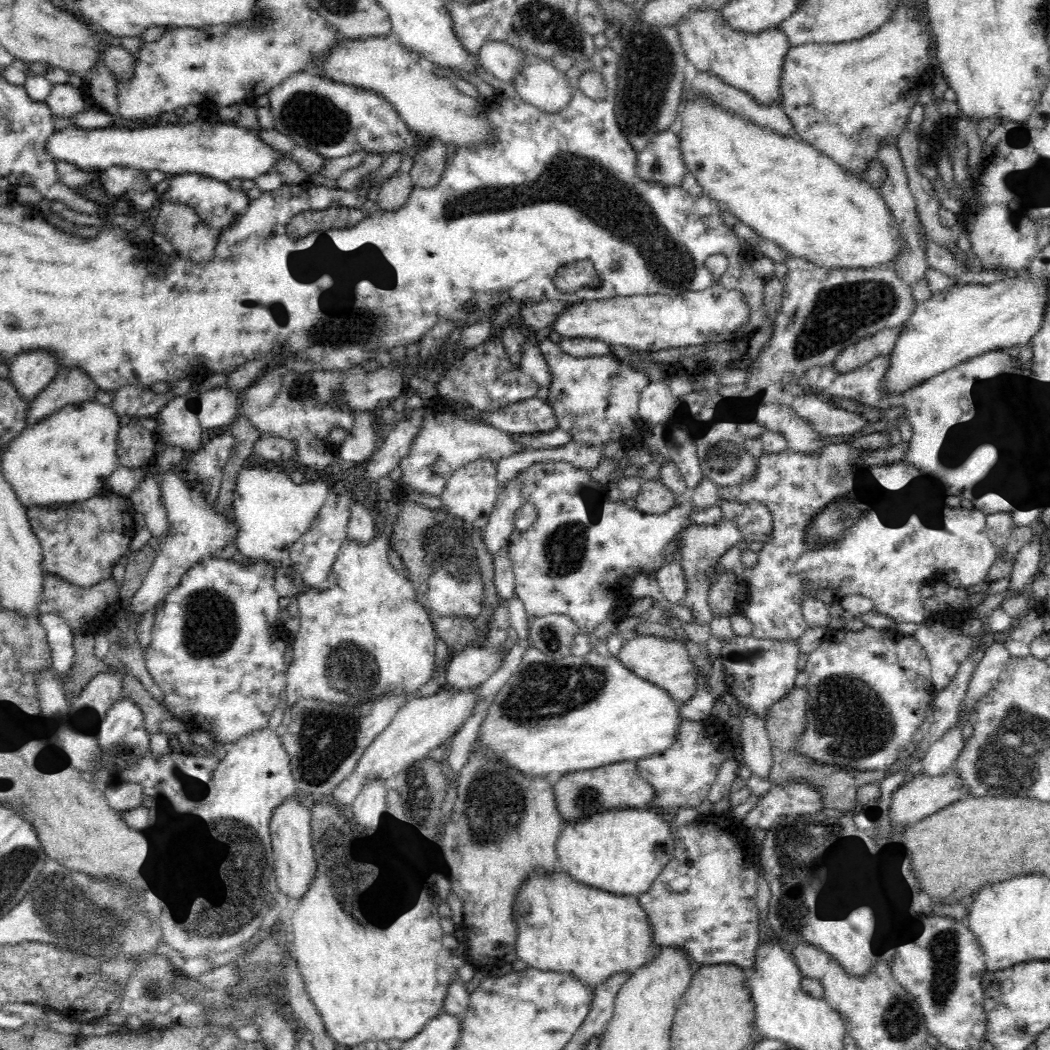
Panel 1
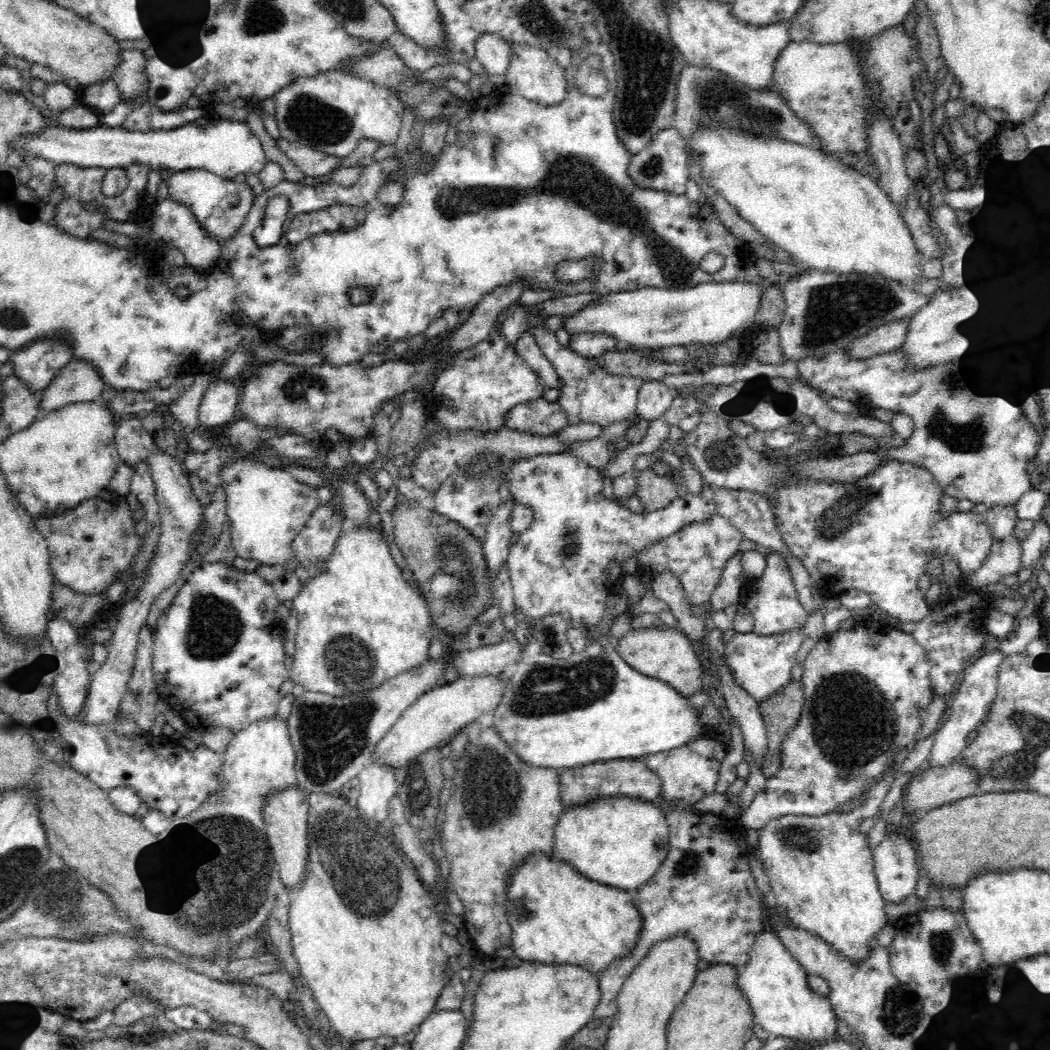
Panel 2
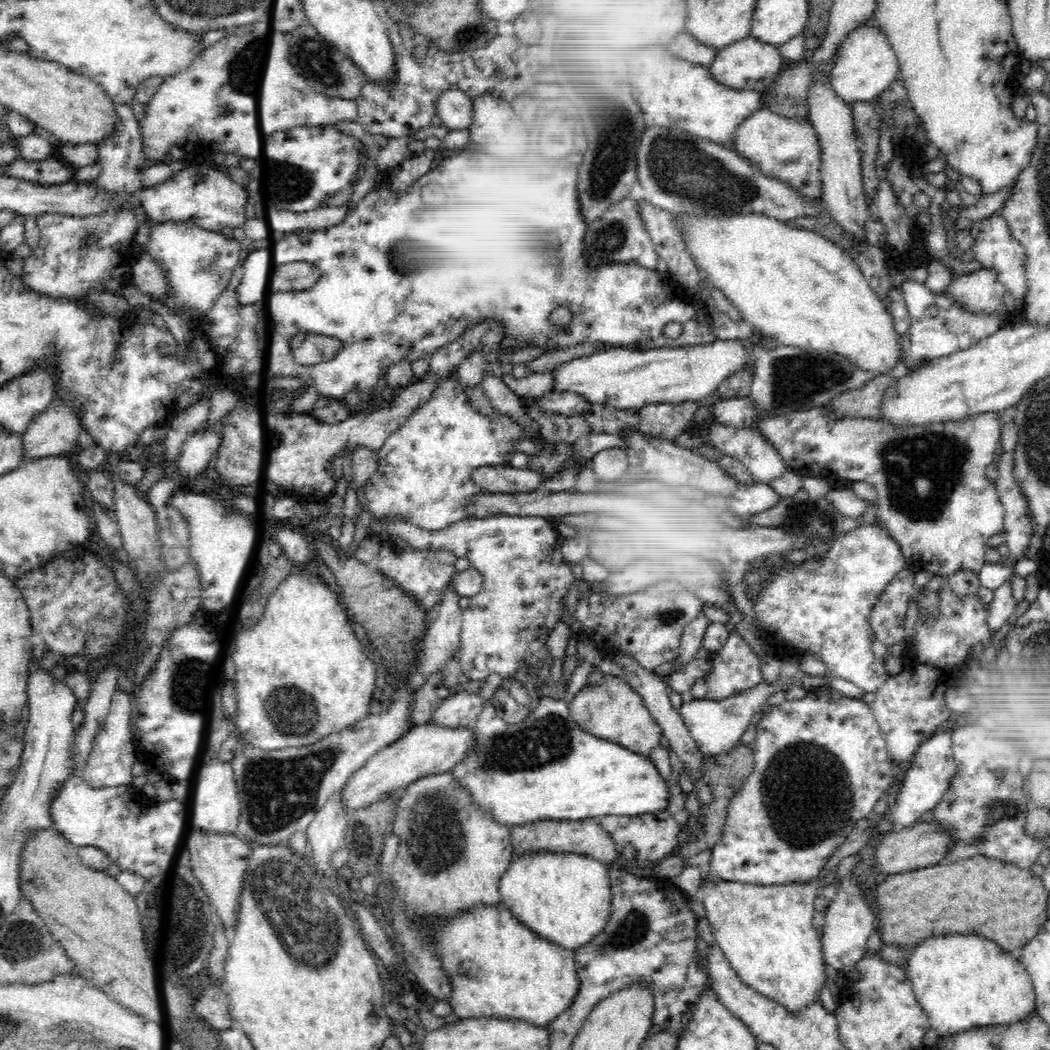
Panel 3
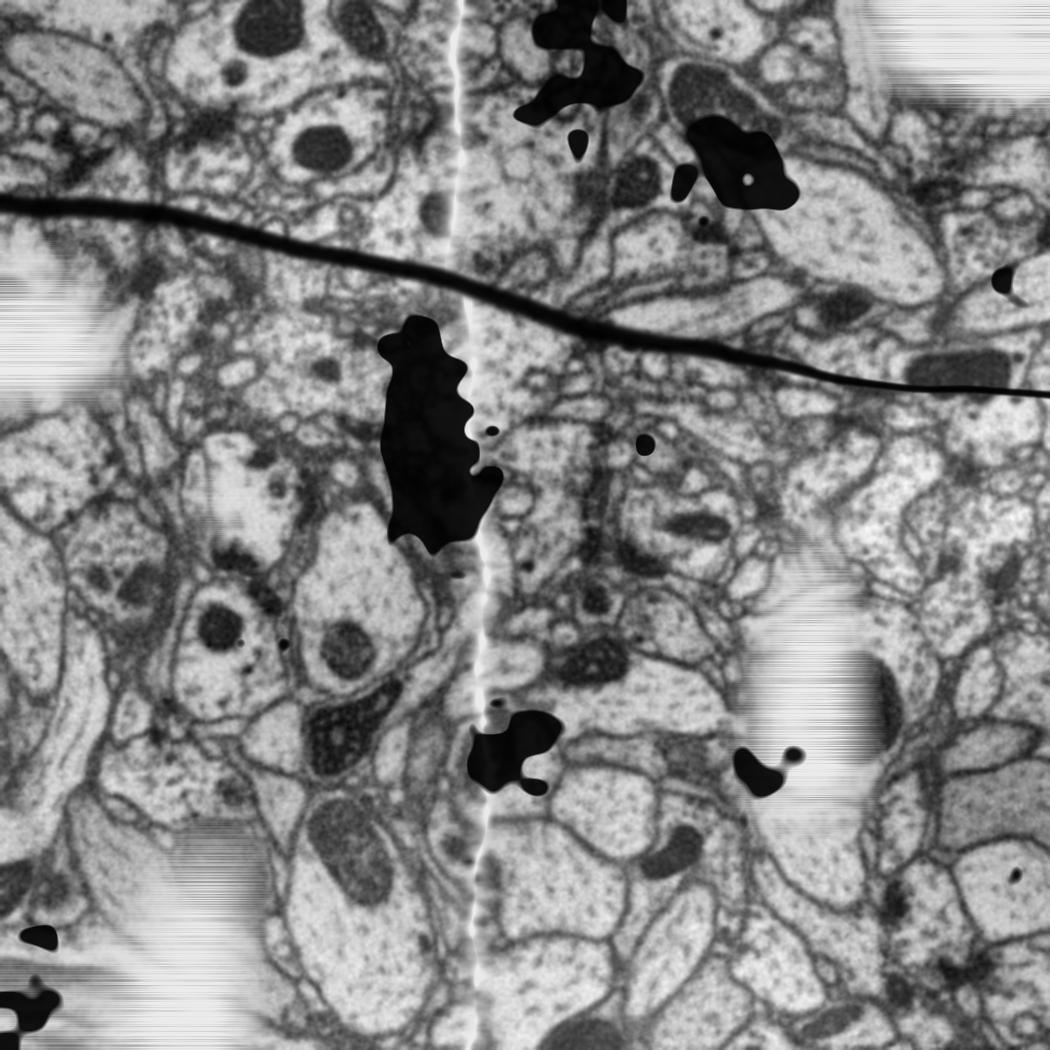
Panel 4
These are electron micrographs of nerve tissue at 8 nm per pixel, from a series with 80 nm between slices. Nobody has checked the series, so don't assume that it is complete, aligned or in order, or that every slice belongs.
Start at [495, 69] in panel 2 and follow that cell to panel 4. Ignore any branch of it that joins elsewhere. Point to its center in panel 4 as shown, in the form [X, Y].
[481, 38]

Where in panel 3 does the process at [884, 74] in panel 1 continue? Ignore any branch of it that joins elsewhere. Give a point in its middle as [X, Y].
[785, 149]

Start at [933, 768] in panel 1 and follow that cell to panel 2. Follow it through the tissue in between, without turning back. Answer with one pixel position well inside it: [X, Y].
[979, 687]

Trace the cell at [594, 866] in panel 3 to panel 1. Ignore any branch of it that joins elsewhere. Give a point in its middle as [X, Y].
[621, 852]

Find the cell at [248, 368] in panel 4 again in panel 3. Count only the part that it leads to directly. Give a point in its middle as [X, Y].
[201, 447]

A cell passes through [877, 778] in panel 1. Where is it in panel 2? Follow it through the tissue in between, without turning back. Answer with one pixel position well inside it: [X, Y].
[782, 713]

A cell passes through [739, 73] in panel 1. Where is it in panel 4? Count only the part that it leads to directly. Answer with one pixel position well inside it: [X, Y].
[707, 22]

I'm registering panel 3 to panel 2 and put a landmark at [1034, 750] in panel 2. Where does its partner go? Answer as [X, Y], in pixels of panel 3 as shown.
[989, 826]

